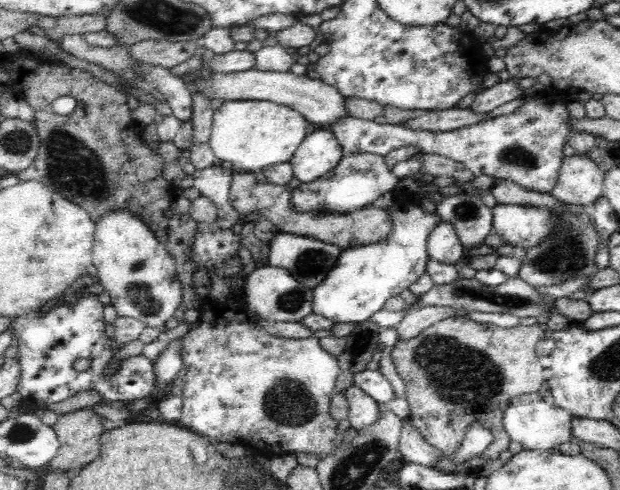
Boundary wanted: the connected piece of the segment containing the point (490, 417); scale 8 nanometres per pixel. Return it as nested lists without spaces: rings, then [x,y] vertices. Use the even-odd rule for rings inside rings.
[[[453,315],[433,324],[411,340],[397,341],[391,350],[391,357],[397,373],[407,387],[408,418],[428,444],[441,453],[441,458],[435,464],[437,469],[444,473],[479,474],[483,472],[483,466],[489,460],[499,458],[499,454],[509,448],[510,436],[503,426],[503,414],[509,408],[510,401],[514,397],[521,397],[522,394],[537,394],[543,382],[546,382],[543,377],[544,368],[539,363],[540,356],[536,353],[537,342],[542,338],[545,338],[545,330],[538,323],[533,326],[519,324],[503,328],[495,324],[474,322],[467,316]],[[473,422],[480,422],[488,428],[494,439],[478,457],[471,458],[464,464],[455,464],[451,456],[463,442],[467,428]]]

